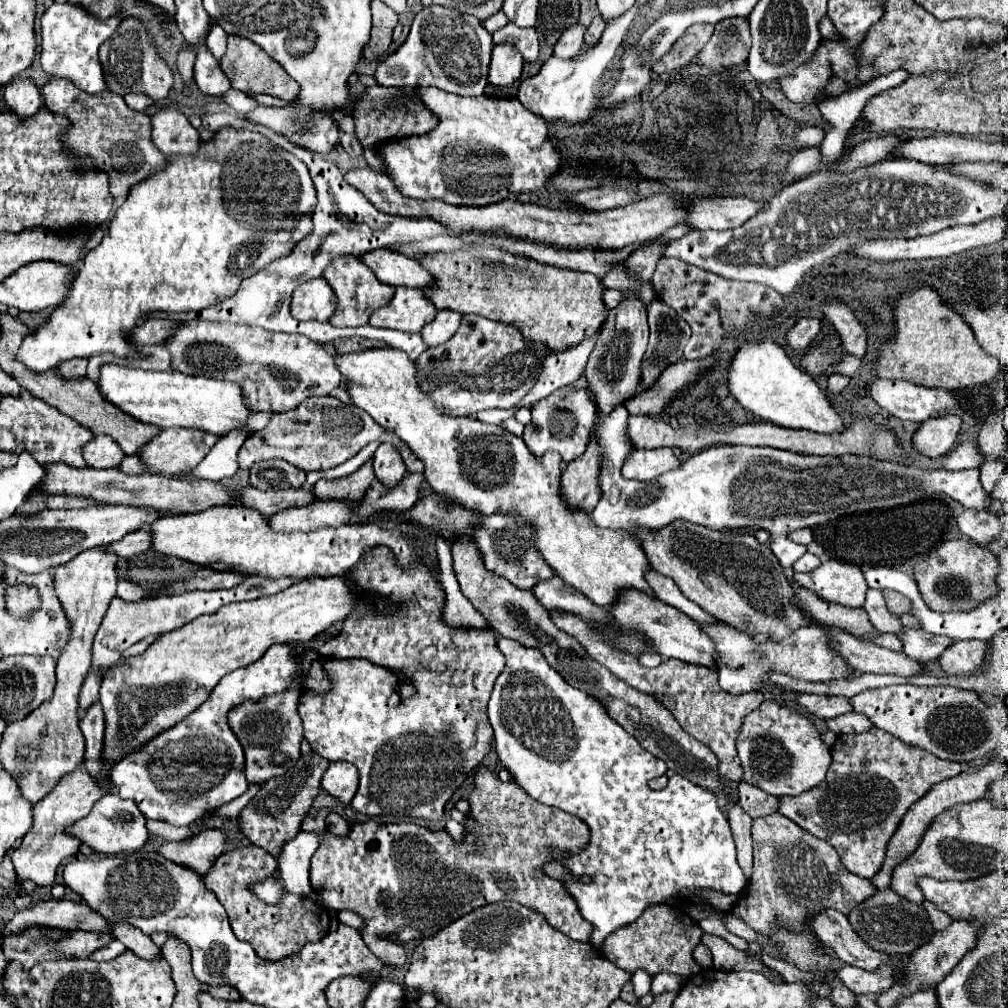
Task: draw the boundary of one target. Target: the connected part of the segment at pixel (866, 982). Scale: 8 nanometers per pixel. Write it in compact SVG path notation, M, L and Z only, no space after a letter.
M886 963L886 965L880 965L874 971L866 971L866 969L858 969L858 967L852 967L852 965L844 965L836 973L838 973L840 981L848 989L852 989L856 993L874 993L874 995L878 995L878 993L882 993L882 991L892 987L896 965L894 963Z

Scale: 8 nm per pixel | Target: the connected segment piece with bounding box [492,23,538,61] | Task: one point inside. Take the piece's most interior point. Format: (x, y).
(525, 40)

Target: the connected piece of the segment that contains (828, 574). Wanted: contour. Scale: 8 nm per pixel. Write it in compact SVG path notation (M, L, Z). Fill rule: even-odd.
M836 559L826 561L826 565L810 573L794 573L792 579L820 599L844 607L862 607L868 589L860 567Z

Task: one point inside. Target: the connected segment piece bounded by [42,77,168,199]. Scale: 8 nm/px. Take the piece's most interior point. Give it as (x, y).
(105, 130)

